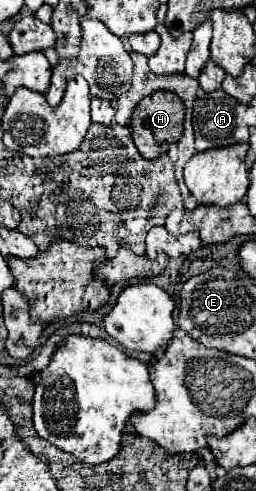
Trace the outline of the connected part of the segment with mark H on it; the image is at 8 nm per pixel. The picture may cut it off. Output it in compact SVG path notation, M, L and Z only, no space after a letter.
M157 91L137 105L129 127L133 143L161 143L177 141L177 133L183 133L185 105L177 95L169 91Z

